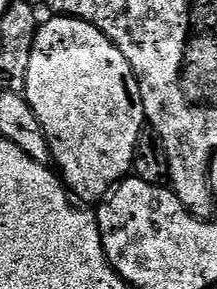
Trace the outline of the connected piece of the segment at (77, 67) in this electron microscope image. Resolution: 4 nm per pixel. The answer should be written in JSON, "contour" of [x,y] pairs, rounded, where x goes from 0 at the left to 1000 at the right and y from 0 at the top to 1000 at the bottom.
{"contour":[[[240,55],[207,90],[198,80],[166,107],[101,329],[194,436],[253,585],[300,647],[355,689],[475,702],[613,599],[631,522],[654,505],[645,460],[673,450],[645,280],[599,208],[562,194],[553,170],[447,90],[419,90],[373,62],[309,55]]]}

